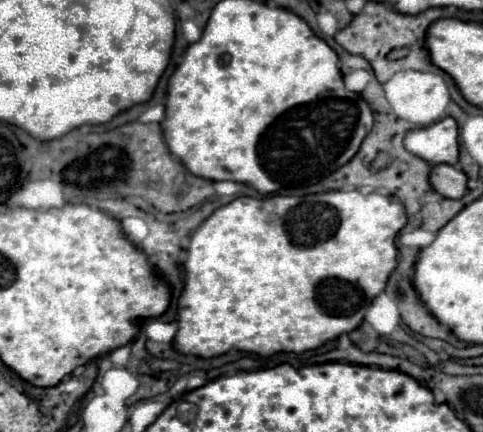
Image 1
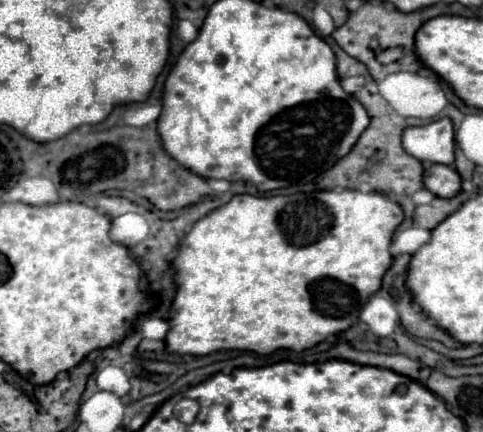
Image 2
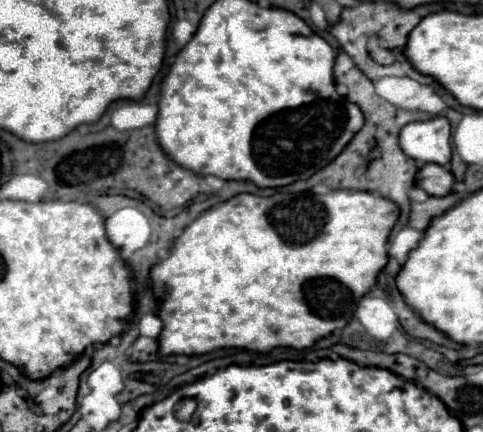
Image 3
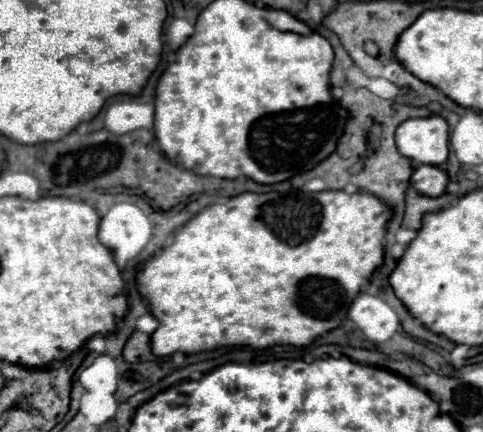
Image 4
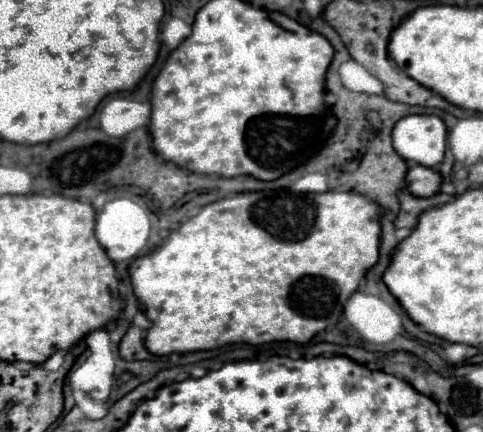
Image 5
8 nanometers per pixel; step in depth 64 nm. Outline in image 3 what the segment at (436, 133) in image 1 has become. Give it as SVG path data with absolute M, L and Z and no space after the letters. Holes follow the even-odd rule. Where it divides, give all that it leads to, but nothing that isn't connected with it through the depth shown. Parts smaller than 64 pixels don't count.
M440 116L440 118L432 118L426 122L410 122L400 130L400 148L406 156L426 164L426 162L434 162L434 164L442 164L448 166L450 158L452 158L452 146L450 146L450 122Z

